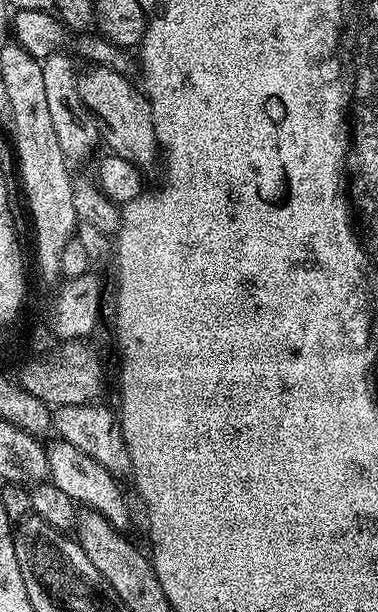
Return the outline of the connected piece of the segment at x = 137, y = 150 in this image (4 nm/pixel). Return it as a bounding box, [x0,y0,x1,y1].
[77,66,161,170]

